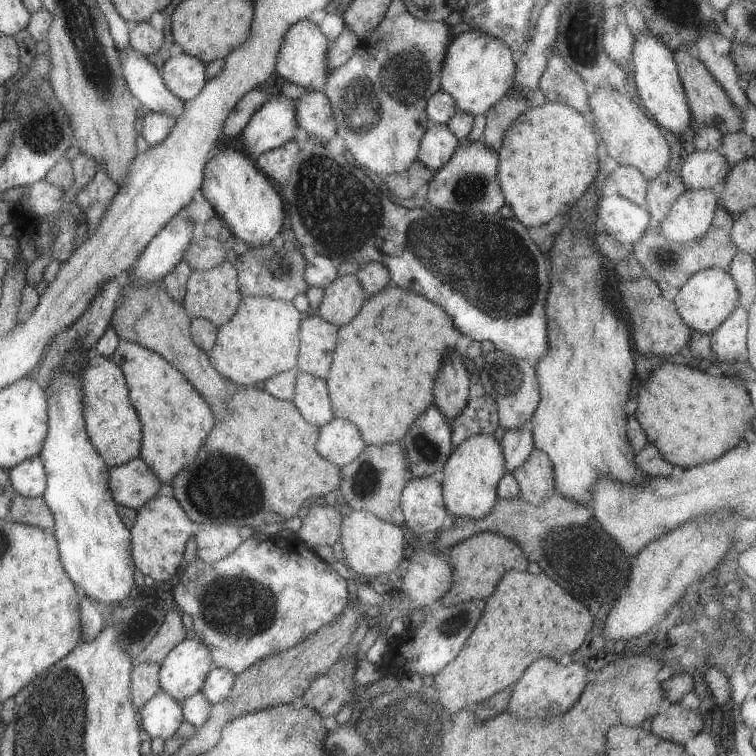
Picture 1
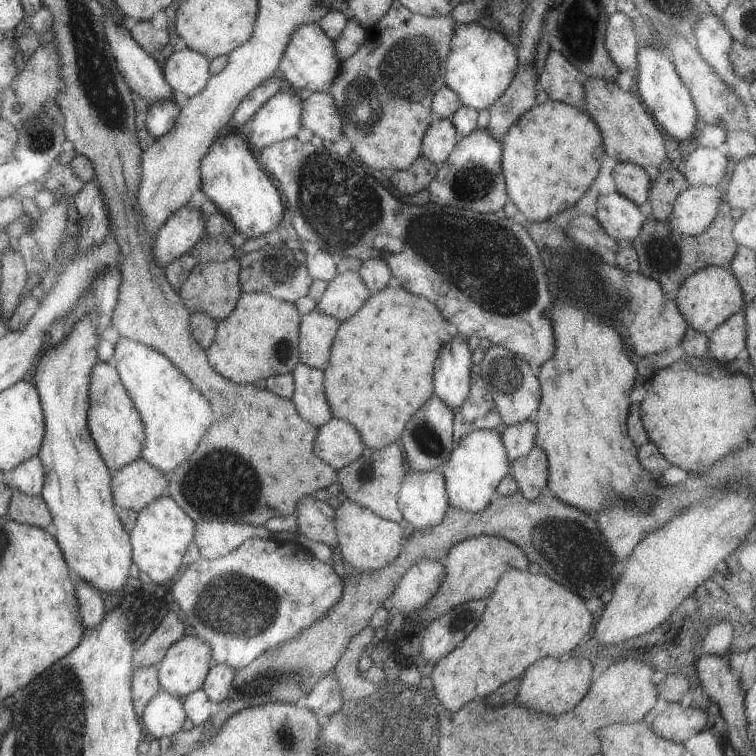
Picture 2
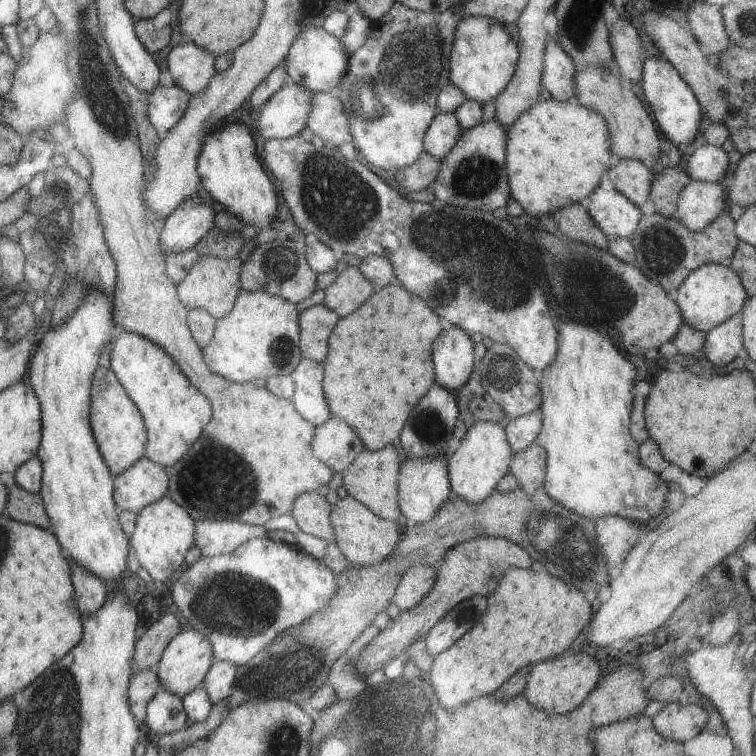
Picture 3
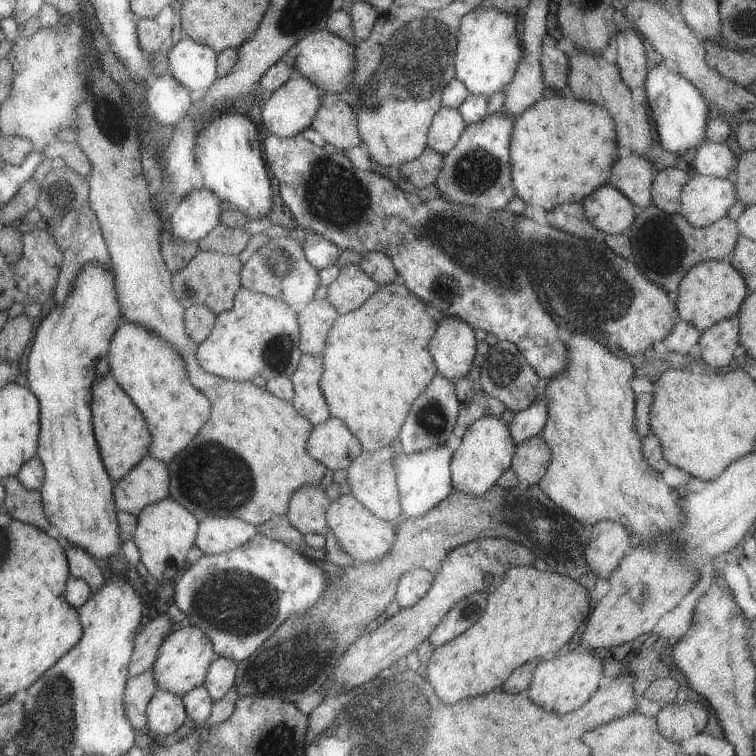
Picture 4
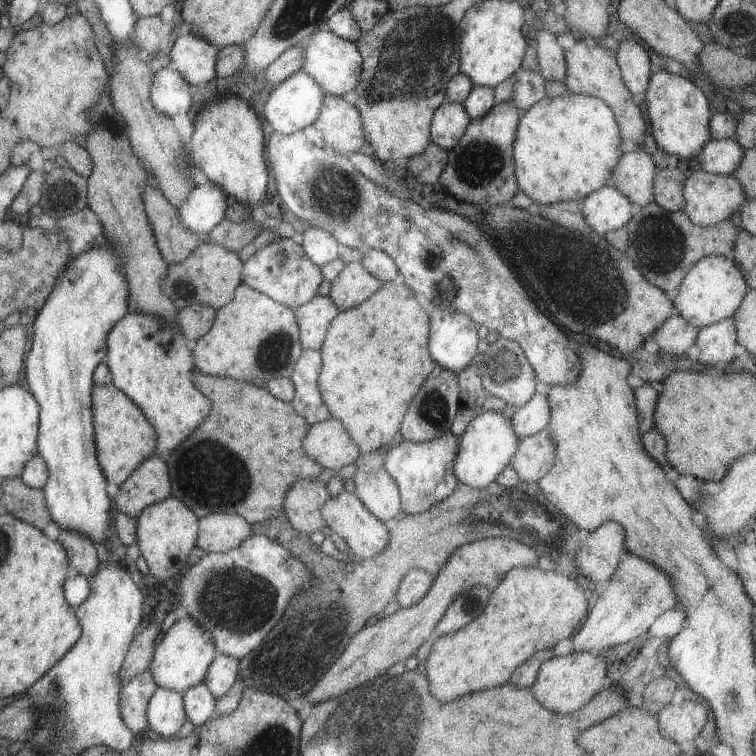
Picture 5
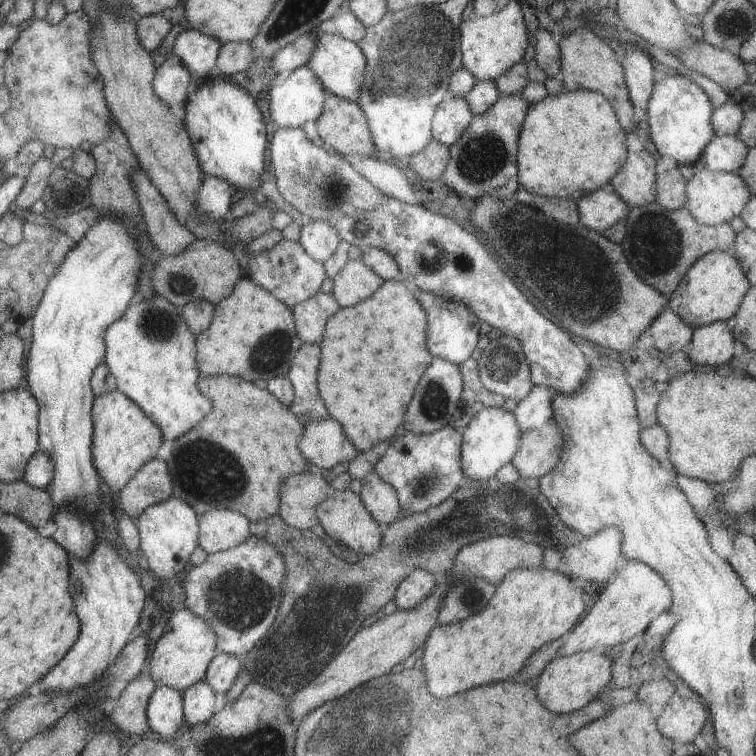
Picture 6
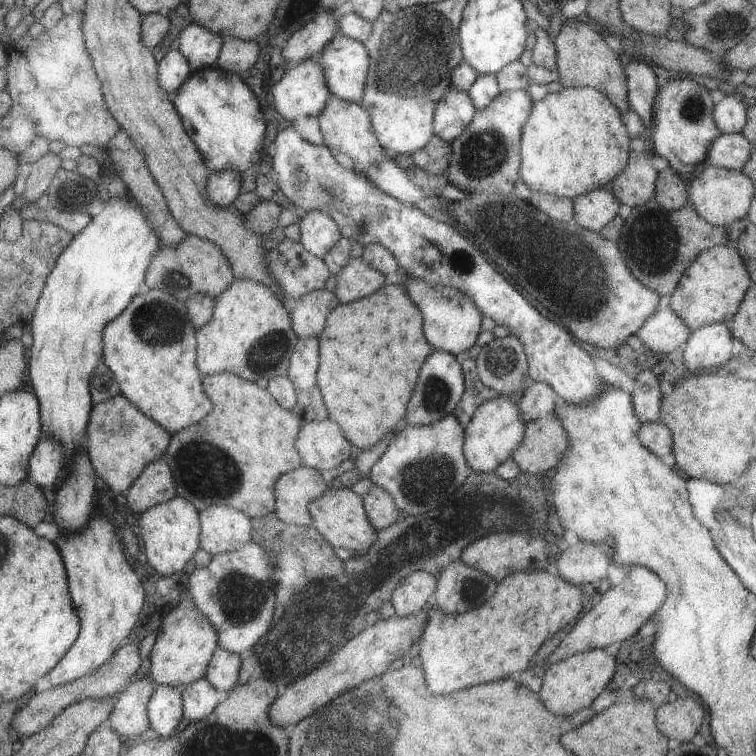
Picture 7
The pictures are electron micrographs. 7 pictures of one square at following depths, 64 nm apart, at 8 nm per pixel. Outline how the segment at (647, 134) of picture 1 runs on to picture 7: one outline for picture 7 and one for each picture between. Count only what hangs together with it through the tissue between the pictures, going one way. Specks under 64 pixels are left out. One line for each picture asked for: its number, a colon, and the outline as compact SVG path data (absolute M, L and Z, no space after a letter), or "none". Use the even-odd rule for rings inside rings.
2: M585 80L585 98L583 98L583 112L591 116L601 132L601 146L603 152L617 160L617 164L635 164L641 166L651 182L659 174L659 166L667 160L667 146L661 136L661 130L653 116L645 110L637 96L629 92L621 92L617 84L605 80Z
3: M587 68L575 74L575 104L585 106L587 110L595 112L599 118L605 120L605 126L609 130L609 150L619 160L639 160L649 170L653 168L653 162L659 160L659 130L651 116L651 112L645 108L643 102L639 102L637 92L623 90L617 82L617 78L607 68Z
4: M571 54L571 56L569 56L567 92L569 92L573 98L581 100L581 102L591 102L593 106L599 106L601 110L605 110L605 112L611 116L611 120L613 120L613 124L615 124L615 146L617 146L617 150L623 150L623 152L627 152L627 154L645 158L645 160L649 162L647 154L649 154L649 150L651 150L651 146L653 146L653 140L651 140L651 126L649 126L649 120L651 120L651 118L647 118L647 112L649 112L649 110L647 110L647 108L641 108L641 104L637 104L637 102L631 100L631 92L629 92L629 88L625 86L625 82L621 80L619 70L617 70L615 64L605 62L601 56L591 58L589 54Z
5: M575 42L567 52L565 52L565 82L563 86L567 86L569 94L577 94L577 96L589 96L589 98L597 98L599 102L603 102L615 116L617 122L617 130L619 130L619 140L623 142L633 142L637 146L643 146L643 138L645 138L645 122L643 122L643 112L641 106L635 106L631 100L631 92L627 90L627 86L623 84L621 72L617 68L617 62L613 56L609 56L601 44L583 44L583 42Z
6: M577 28L567 38L563 38L563 40L559 38L559 50L561 50L561 74L559 74L559 78L563 80L565 88L569 92L575 92L575 90L595 92L601 98L605 98L607 104L613 108L613 114L615 114L621 130L629 136L637 126L635 110L633 110L635 106L631 102L627 84L625 84L623 68L615 60L611 48L605 42L601 42L601 38L597 38L589 28Z
7: M565 20L553 42L557 60L555 68L559 74L559 84L563 84L563 88L595 88L603 96L607 96L607 100L613 106L617 106L621 114L629 110L623 64L619 62L619 56L605 46L603 38L597 32L593 32L591 26L585 26L575 20Z

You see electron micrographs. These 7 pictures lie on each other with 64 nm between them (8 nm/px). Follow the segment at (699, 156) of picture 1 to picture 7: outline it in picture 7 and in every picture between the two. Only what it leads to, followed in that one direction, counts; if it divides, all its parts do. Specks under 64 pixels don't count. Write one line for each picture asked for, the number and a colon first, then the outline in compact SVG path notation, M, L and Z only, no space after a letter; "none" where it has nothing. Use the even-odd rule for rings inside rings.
2: M695 148L681 164L679 172L689 188L719 188L729 158L721 150Z
3: M699 146L695 152L691 152L689 158L685 158L683 172L689 176L691 182L717 184L719 180L723 180L727 164L729 162L723 148Z
4: M703 142L695 150L691 160L691 168L697 176L721 178L721 180L729 176L735 164L737 160L733 156L733 150L729 150L725 144L711 144L711 142Z
5: M709 140L695 158L703 172L731 176L743 158L743 148L731 140Z
6: M723 136L713 138L701 154L701 160L705 164L705 170L709 172L725 172L725 174L737 174L737 170L743 166L747 158L749 148L737 138L737 136Z
7: M721 134L719 138L715 138L715 142L711 142L711 146L707 146L703 162L709 168L739 172L749 152L751 146L741 134Z

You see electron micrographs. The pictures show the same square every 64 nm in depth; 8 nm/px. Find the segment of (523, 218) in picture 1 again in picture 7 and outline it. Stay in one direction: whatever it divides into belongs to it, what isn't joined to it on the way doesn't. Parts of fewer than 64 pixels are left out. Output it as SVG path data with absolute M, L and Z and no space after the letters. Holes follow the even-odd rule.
M563 88L561 92L547 94L539 102L533 102L531 114L527 116L519 136L519 182L529 190L575 200L591 190L611 184L611 180L621 174L631 154L627 142L629 138L619 112L609 104L607 96L595 88Z

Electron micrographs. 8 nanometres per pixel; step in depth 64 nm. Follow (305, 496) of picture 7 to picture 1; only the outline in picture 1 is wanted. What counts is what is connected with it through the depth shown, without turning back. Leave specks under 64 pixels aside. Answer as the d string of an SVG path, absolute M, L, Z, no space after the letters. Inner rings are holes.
M309 506L309 514L303 516L303 526L297 538L305 546L333 546L341 540L341 520L343 516L333 506Z

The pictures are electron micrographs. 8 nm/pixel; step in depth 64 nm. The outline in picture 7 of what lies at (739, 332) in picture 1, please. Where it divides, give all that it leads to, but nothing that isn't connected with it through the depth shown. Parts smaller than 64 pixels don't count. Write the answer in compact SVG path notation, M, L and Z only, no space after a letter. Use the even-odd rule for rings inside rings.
M707 324L691 332L683 352L683 364L691 372L697 368L717 368L729 360L733 336L725 324Z

